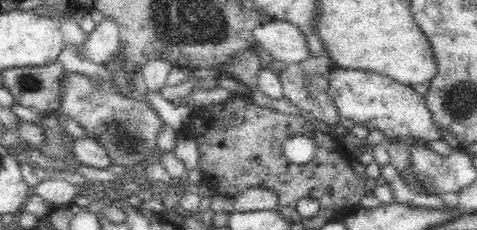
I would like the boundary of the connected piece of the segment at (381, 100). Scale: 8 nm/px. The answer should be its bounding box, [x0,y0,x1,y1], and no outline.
[326,67,442,142]

